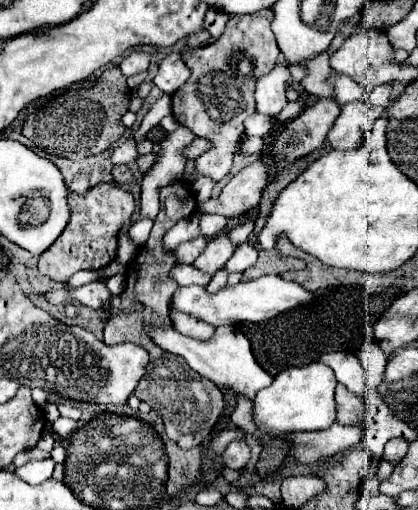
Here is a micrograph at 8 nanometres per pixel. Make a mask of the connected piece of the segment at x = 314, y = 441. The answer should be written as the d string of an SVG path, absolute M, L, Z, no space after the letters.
M334 422L330 428L320 432L298 432L286 436L292 444L292 456L300 462L314 464L326 460L344 448L356 446L360 442L360 430L356 426L342 426Z

